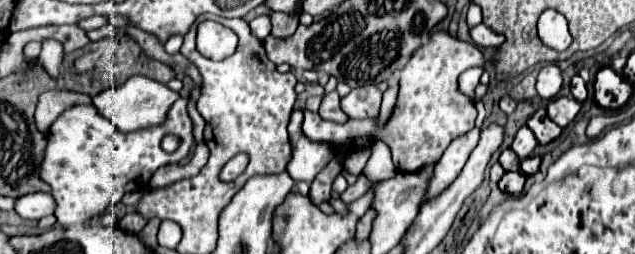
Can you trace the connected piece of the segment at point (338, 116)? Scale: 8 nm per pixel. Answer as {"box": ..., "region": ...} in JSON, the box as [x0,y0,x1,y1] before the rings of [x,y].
{"box":[320,91,350,123],"region":[[[336,91],[332,93],[326,93],[322,103],[320,103],[320,117],[322,119],[328,119],[328,121],[334,121],[334,123],[344,123],[348,121],[350,117],[340,109],[340,95]]]}

